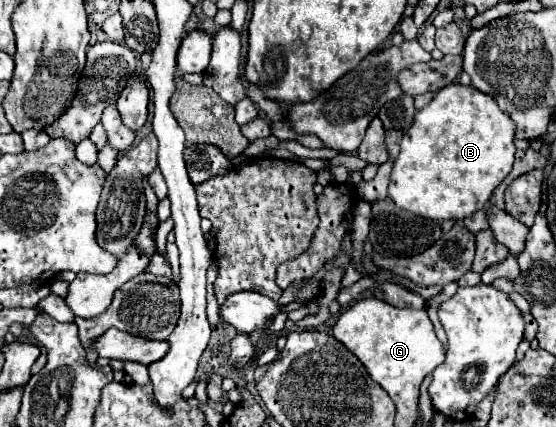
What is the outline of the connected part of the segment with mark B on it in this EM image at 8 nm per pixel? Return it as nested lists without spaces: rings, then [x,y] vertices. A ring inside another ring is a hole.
[[[452,83],[438,91],[434,99],[416,113],[412,127],[404,133],[400,141],[400,153],[392,167],[388,195],[396,207],[418,217],[430,221],[462,221],[490,201],[494,189],[512,169],[514,151],[514,125],[510,117],[498,109],[496,101],[474,87]]]

